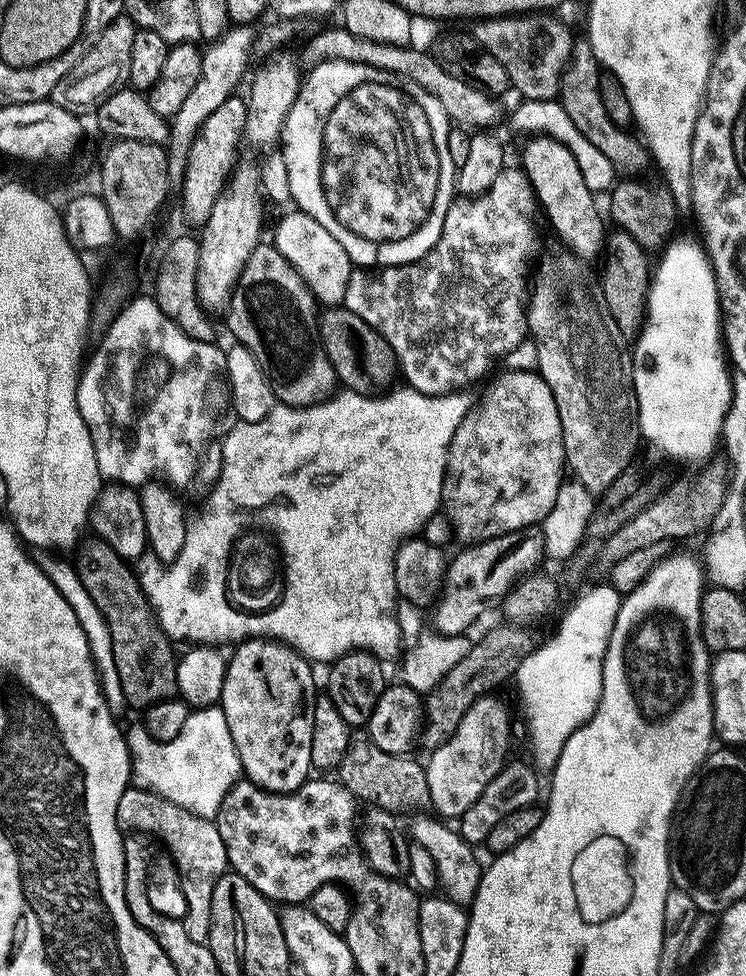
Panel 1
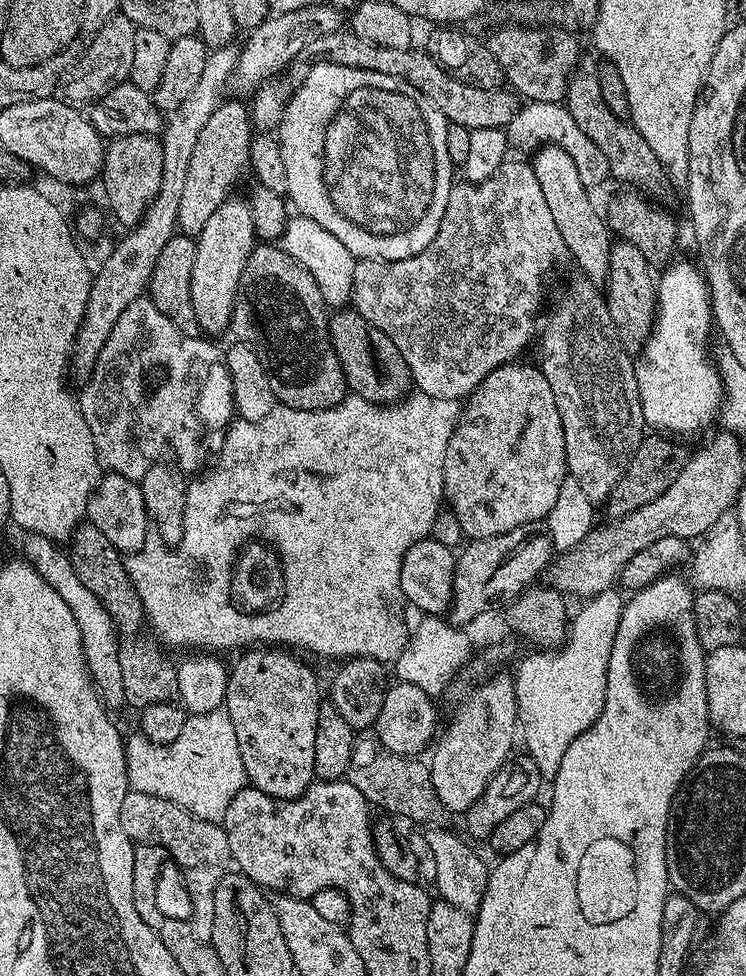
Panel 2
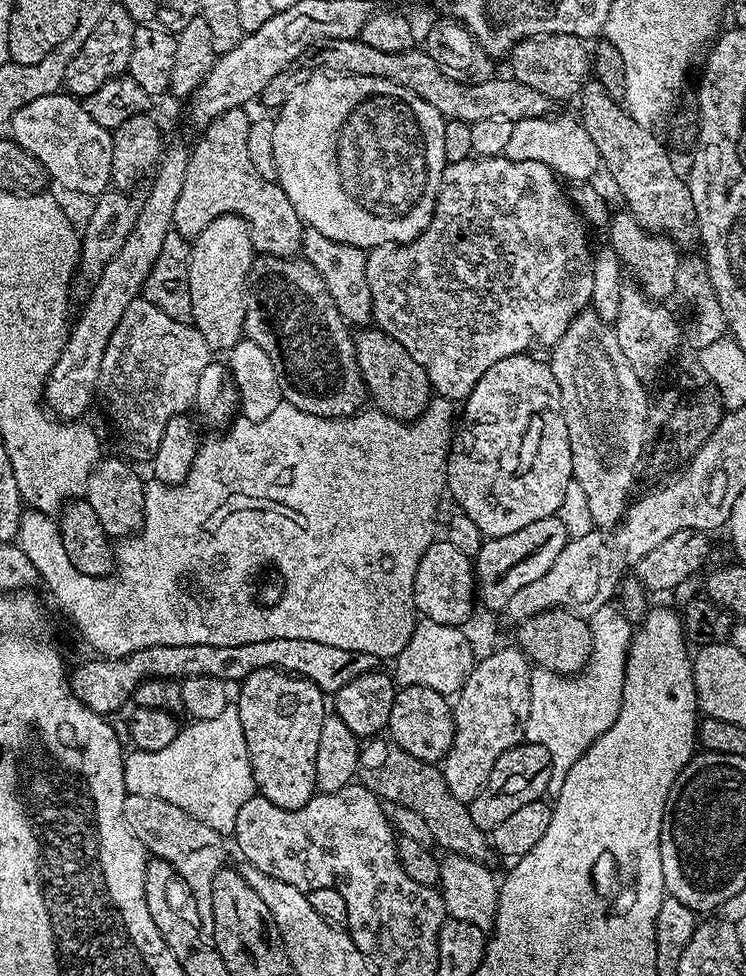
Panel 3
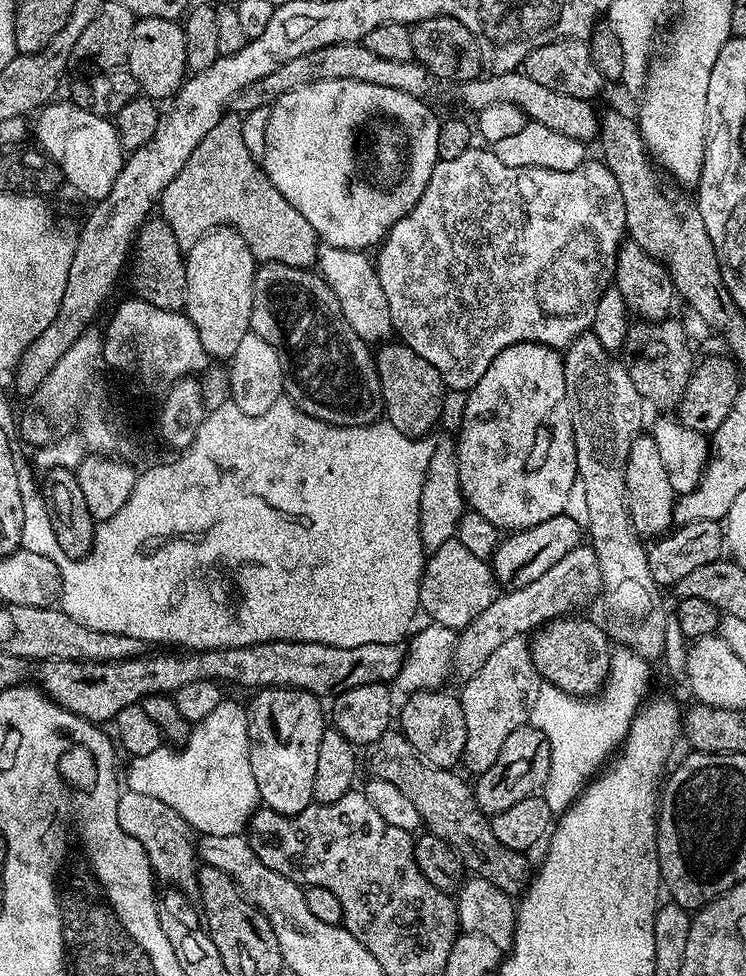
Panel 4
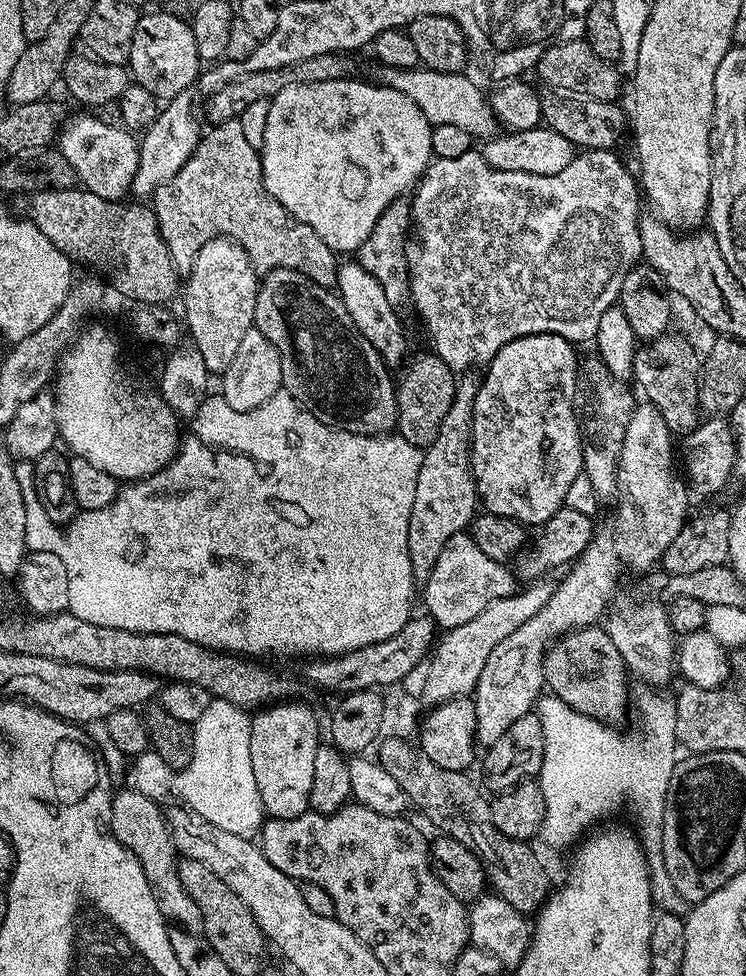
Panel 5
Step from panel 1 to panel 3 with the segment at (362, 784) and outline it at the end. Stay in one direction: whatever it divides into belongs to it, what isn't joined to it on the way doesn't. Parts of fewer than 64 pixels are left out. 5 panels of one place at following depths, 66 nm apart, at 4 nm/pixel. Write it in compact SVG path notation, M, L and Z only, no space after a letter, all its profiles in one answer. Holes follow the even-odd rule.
M374 738L361 749L358 780L380 797L381 801L401 804L414 810L414 814L422 814L426 826L430 826L433 841L437 845L440 843L445 848L445 853L481 862L489 859L489 833L483 832L474 824L468 813L468 804L459 801L450 792L443 771L436 764L414 758L389 739Z

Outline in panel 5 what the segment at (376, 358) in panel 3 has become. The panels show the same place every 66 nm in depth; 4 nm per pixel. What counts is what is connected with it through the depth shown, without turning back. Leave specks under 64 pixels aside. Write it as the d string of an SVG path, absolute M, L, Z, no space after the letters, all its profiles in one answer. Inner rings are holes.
M428 350L418 353L417 356L409 355L399 372L394 380L398 408L395 431L418 449L429 448L434 438L438 438L438 430L442 426L442 418L446 418L446 410L450 410L450 402L458 383L457 373L450 366L446 366L442 358Z

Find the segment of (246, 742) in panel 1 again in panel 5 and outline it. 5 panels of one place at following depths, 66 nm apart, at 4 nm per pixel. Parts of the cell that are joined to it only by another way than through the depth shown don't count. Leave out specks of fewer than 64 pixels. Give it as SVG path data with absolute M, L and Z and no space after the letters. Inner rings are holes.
M277 702L269 704L257 711L251 717L252 725L250 726L250 766L254 770L254 782L258 786L258 794L260 801L264 803L264 811L271 819L274 820L289 820L290 818L298 818L302 813L309 811L308 803L310 802L310 785L314 782L314 757L317 756L318 750L322 743L322 724L316 721L316 716L304 704L296 704L300 702Z

